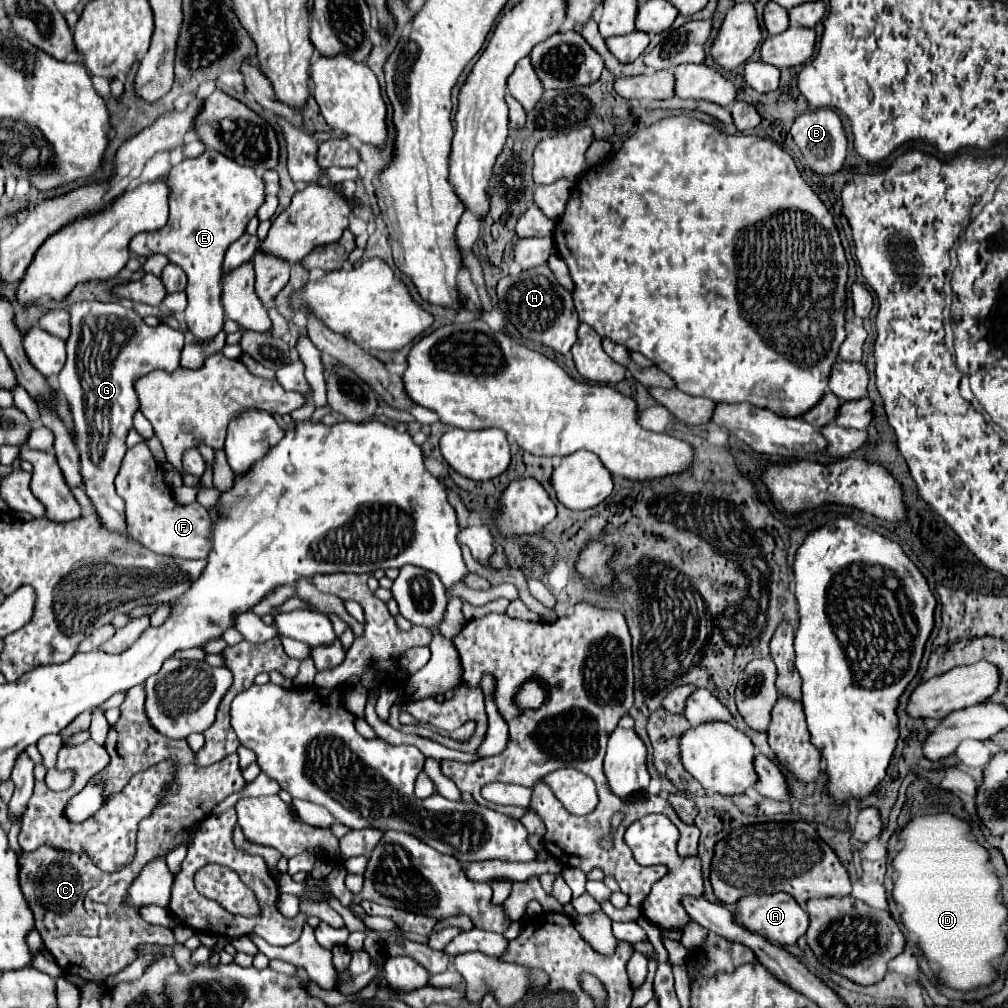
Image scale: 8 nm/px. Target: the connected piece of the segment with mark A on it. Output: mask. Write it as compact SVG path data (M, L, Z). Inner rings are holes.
M774 893L774 895L758 895L758 897L742 897L736 905L734 917L740 925L748 927L750 931L756 931L764 935L766 939L778 943L778 945L792 945L796 943L808 929L810 917L808 911L802 909L794 897L788 897L788 893Z

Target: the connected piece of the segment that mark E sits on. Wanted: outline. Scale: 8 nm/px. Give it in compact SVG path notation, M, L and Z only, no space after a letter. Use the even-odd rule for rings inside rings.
M208 149L200 157L184 159L180 165L172 167L168 183L172 193L170 219L166 227L152 233L138 233L130 241L130 251L138 257L160 253L184 269L188 275L188 307L184 311L184 319L190 333L194 333L198 341L206 341L224 325L224 307L220 303L220 265L224 263L224 253L228 245L246 231L248 221L264 203L264 181L256 177L252 167L238 165L222 153Z

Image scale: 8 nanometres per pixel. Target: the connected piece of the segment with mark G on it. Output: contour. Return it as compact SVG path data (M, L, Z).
M84 301L70 309L72 333L66 341L68 359L60 371L60 391L70 403L80 449L80 473L84 489L110 531L126 533L124 501L114 491L114 477L126 453L126 435L132 429L132 415L138 409L134 381L154 369L174 371L180 367L184 333L164 325L150 327L132 309L120 303Z

